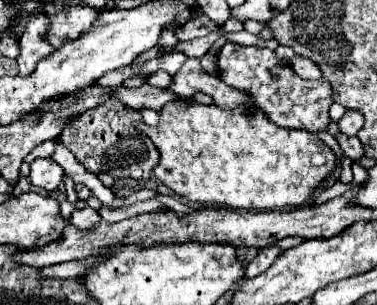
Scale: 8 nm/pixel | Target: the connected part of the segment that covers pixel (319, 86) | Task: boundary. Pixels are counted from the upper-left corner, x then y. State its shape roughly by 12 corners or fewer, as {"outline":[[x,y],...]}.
{"outline":[[225,43],[219,79],[285,129],[327,131],[331,83]]}

